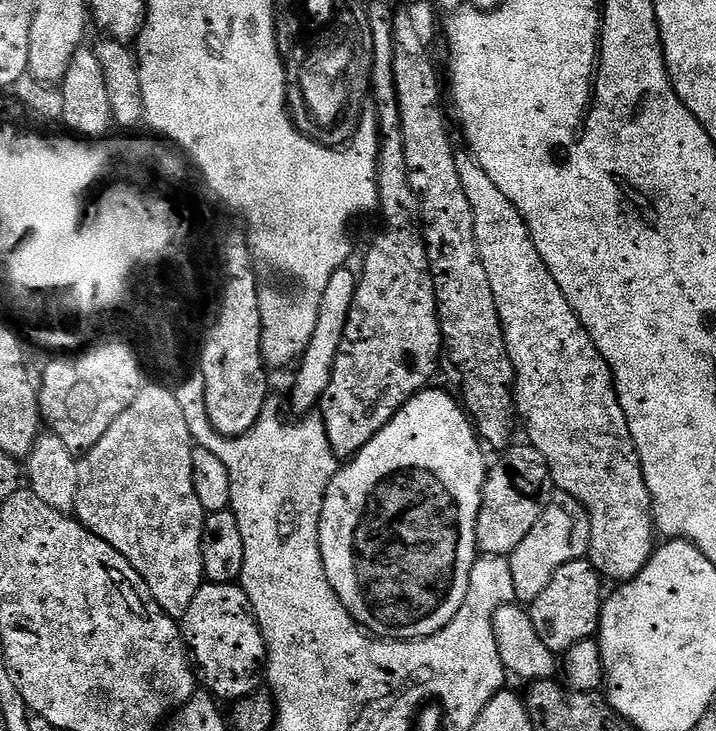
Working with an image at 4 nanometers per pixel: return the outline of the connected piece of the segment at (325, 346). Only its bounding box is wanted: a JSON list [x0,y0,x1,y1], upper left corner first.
[292,266,358,413]

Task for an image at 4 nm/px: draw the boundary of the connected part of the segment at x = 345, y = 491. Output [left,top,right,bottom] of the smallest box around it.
[320,387,489,640]

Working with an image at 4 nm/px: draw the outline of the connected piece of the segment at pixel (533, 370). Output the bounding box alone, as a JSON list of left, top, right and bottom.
[456,151,654,582]

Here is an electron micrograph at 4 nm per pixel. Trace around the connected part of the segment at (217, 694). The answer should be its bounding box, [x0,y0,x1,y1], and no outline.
[182,583,266,702]

